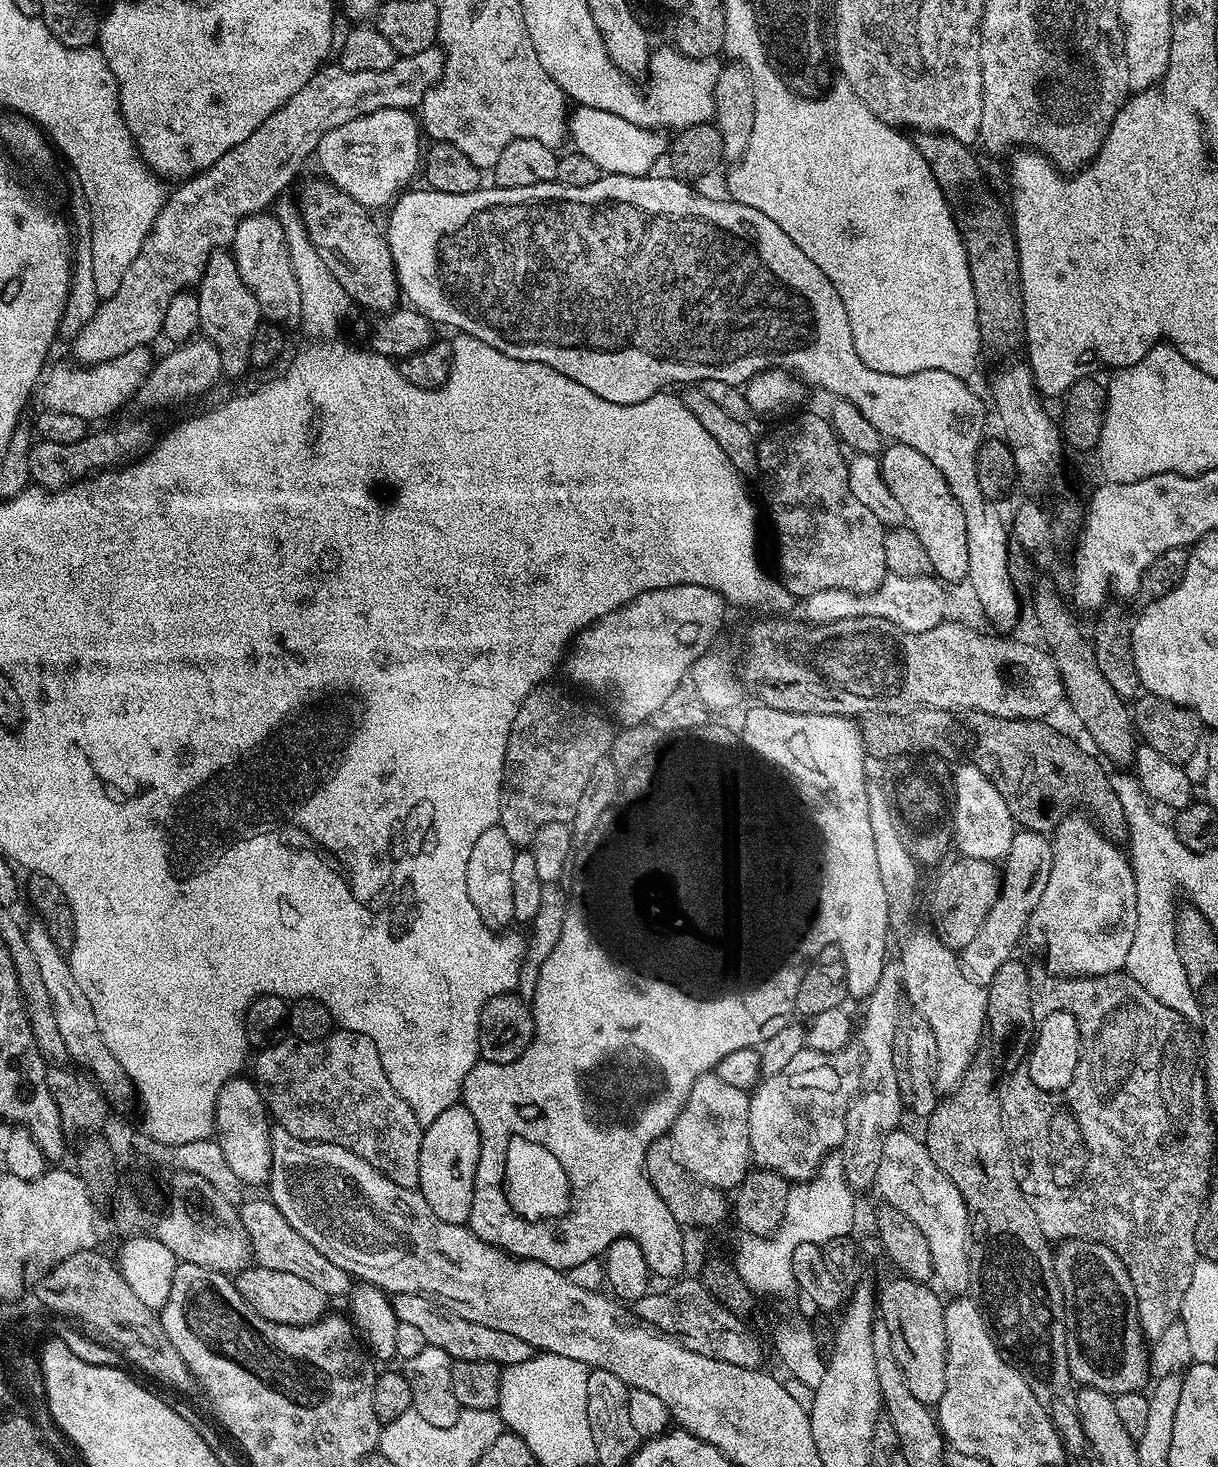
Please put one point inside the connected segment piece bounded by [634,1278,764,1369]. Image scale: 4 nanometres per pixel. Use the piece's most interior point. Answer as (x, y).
(686, 1311)

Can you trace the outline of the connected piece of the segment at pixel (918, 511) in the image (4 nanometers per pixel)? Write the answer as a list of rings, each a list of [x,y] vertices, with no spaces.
[[[895,442],[889,443],[879,453],[878,459],[880,473],[886,486],[890,486],[890,494],[894,494],[902,505],[907,527],[918,534],[918,542],[922,542],[926,558],[930,558],[931,571],[944,582],[963,581],[970,566],[966,554],[966,514],[962,514],[962,506],[958,498],[954,498],[946,478],[942,478],[942,470],[938,470],[930,458],[918,454],[914,446]]]

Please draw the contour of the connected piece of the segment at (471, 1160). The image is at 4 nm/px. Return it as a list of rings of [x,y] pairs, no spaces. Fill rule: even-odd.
[[[462,1102],[450,1106],[450,1110],[442,1110],[442,1114],[424,1128],[422,1150],[418,1154],[418,1191],[430,1202],[430,1210],[434,1210],[442,1222],[467,1225],[476,1193],[479,1157],[478,1122]]]

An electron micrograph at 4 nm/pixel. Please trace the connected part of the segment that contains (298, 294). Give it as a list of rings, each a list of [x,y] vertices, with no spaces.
[[[267,211],[255,212],[238,226],[230,245],[242,282],[254,294],[260,307],[260,315],[267,323],[289,326],[301,323],[302,290],[298,290],[298,278],[294,278],[294,266],[290,262],[290,250],[279,215],[268,216]]]

